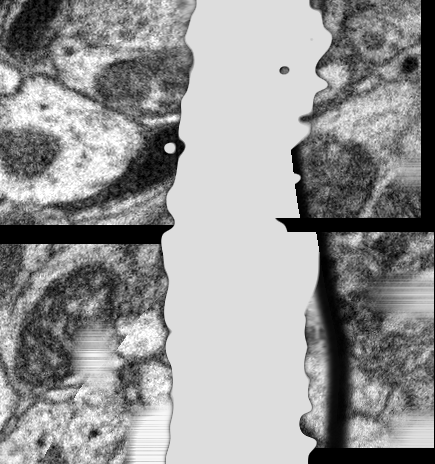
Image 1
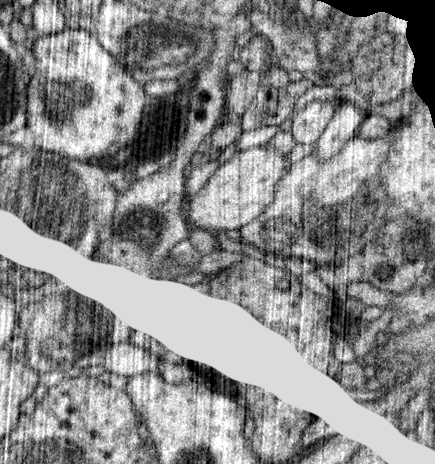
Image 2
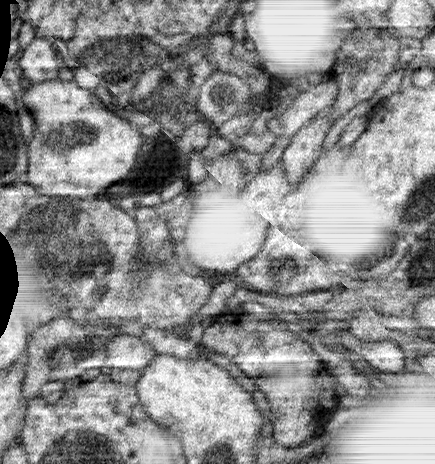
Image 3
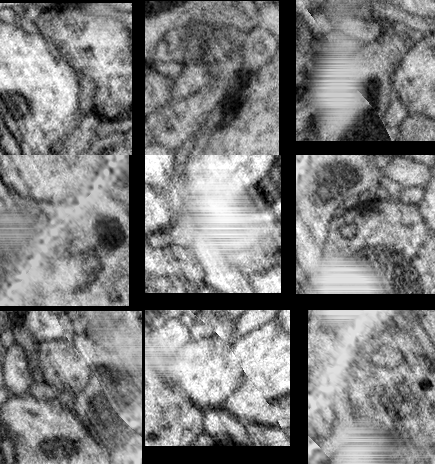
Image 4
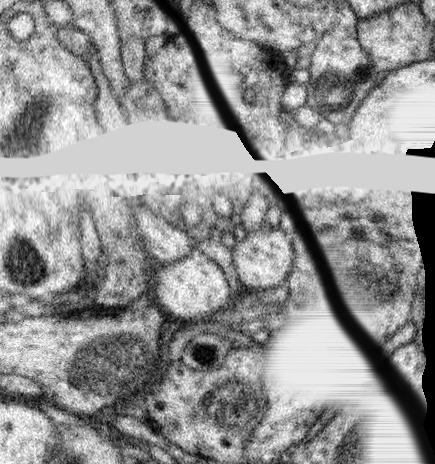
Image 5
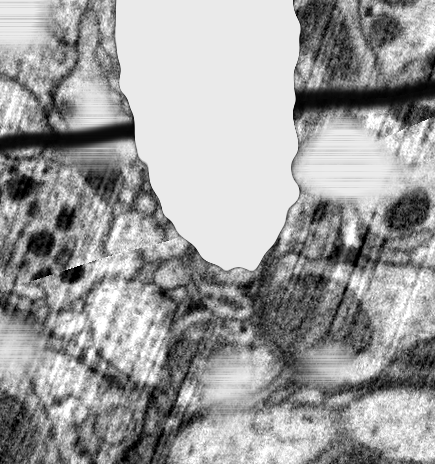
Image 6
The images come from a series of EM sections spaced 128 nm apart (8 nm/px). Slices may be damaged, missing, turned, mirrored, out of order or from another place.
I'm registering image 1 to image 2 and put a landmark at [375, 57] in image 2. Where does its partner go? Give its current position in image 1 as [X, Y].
[367, 20]

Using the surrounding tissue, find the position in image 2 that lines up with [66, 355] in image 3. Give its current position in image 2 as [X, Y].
[46, 349]

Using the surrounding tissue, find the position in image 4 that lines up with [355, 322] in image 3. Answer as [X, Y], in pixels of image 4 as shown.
[182, 272]

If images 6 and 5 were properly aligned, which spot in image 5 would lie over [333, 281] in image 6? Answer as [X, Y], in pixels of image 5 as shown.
[105, 328]

